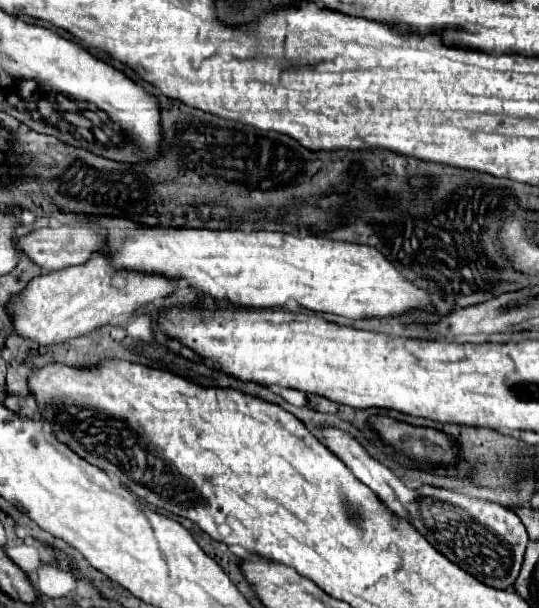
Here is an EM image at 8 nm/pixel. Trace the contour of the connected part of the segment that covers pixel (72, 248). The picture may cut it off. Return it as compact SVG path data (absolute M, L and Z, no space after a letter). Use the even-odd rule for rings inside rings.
M59 226L59 228L39 228L33 230L18 239L18 244L22 251L29 258L33 258L35 264L39 264L45 272L51 270L61 270L77 264L85 264L93 254L99 254L103 244L101 232L89 228L89 226Z

